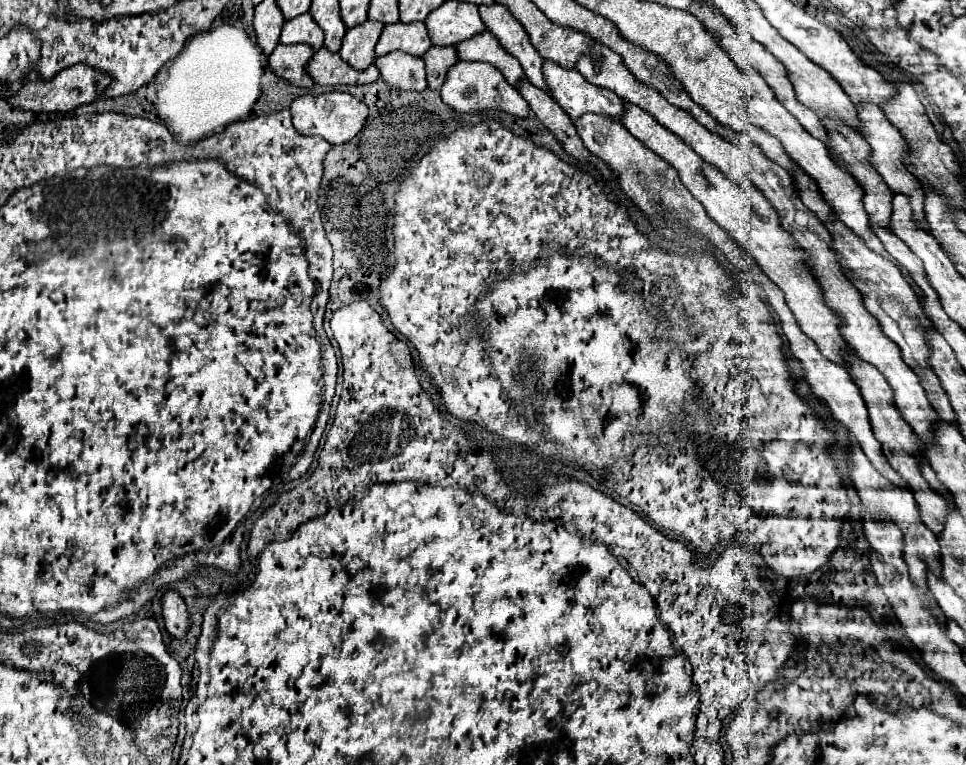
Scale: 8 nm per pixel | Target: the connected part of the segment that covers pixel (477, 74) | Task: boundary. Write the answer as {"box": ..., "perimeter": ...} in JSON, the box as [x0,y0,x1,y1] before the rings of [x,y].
{"box":[440,61,530,117],"perimeter":[[[458,61],[446,75],[446,81],[440,89],[440,95],[448,107],[452,107],[456,113],[482,113],[482,111],[498,111],[508,113],[512,117],[528,117],[530,107],[524,101],[524,97],[502,79],[502,73],[496,71],[496,67],[490,67],[490,63],[468,63]]]}

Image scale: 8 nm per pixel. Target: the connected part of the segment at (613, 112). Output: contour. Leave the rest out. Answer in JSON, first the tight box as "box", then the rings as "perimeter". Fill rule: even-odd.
{"box":[542,61,626,123],"perimeter":[[[544,61],[542,73],[544,73],[544,79],[546,79],[550,91],[552,91],[552,97],[570,115],[572,121],[578,121],[586,113],[598,113],[598,115],[608,117],[610,121],[620,121],[622,123],[624,113],[626,113],[624,101],[618,99],[618,95],[614,95],[612,91],[606,91],[602,87],[596,87],[596,85],[590,85],[576,69],[562,69],[560,65],[556,65],[552,61]]]}

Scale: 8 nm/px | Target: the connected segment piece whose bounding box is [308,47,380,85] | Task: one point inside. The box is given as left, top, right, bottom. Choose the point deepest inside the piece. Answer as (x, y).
(327, 68)

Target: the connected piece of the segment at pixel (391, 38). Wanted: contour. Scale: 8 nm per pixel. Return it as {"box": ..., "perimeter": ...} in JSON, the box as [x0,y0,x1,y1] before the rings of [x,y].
{"box":[376,21,432,57],"perimeter":[[[422,21],[384,25],[376,45],[376,49],[404,51],[408,55],[418,55],[418,57],[422,57],[430,47],[432,47],[432,41]]]}

